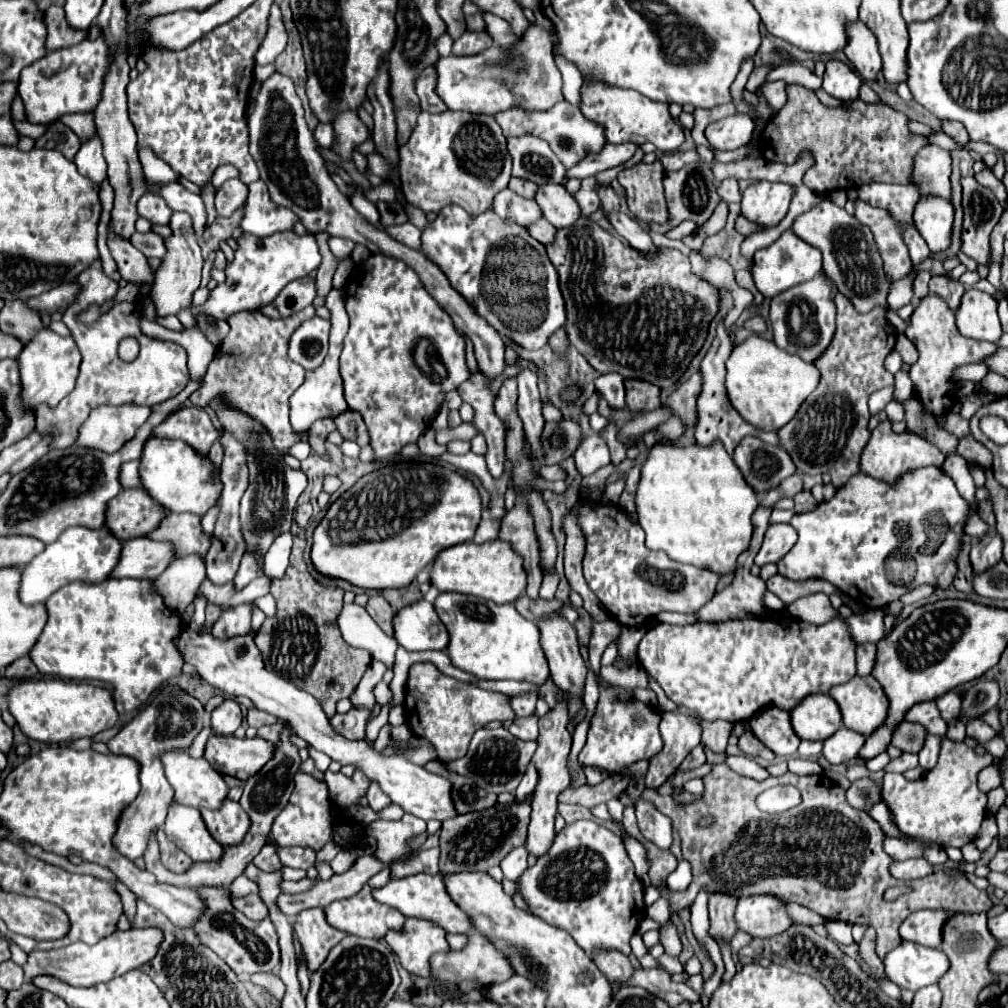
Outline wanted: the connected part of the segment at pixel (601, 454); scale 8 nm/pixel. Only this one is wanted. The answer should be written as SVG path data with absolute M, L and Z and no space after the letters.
M589 435L573 453L575 467L581 477L593 475L597 469L609 465L609 447L601 435Z

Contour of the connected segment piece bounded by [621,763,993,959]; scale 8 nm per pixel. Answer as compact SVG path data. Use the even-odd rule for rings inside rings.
M719 763L707 777L703 777L703 783L705 793L701 801L685 807L677 805L673 797L659 795L657 789L643 789L641 793L641 799L651 801L657 811L671 817L673 827L681 835L683 857L693 865L693 881L685 891L673 893L666 883L662 883L662 853L656 852L656 846L641 837L633 807L625 807L621 817L623 829L631 837L639 839L646 848L651 885L662 888L661 897L669 901L673 911L689 907L703 887L709 893L717 891L733 897L769 893L781 901L795 901L809 907L825 919L875 927L877 941L881 943L881 951L877 951L877 955L883 959L903 941L899 937L899 925L913 911L945 909L961 913L987 913L993 905L987 891L977 889L965 877L949 877L945 871L931 873L923 879L913 879L913 893L903 893L895 901L885 901L885 891L897 885L897 879L889 875L889 865L893 859L883 851L885 831L867 813L849 807L845 791L823 773L803 777L785 773L783 777L769 777L759 783L735 773L727 763ZM769 781L797 787L803 793L801 805L783 815L761 813L755 799L763 791L763 785L769 785ZM707 813L715 817L715 823L707 829L697 827L699 817Z

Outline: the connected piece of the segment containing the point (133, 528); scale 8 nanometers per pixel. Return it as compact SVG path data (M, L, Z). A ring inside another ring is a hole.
M123 489L107 507L107 527L121 541L149 535L149 531L157 529L161 519L165 519L169 511L161 507L151 495L139 489Z

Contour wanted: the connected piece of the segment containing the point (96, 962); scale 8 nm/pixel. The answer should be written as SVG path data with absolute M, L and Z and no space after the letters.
M155 927L149 929L129 929L129 931L115 931L107 939L101 939L95 945L87 943L73 943L69 947L51 949L51 951L31 951L23 965L25 979L33 979L37 975L51 975L69 983L73 987L93 987L101 981L111 981L131 969L139 969L141 963L147 963L155 957L161 943L161 931Z

